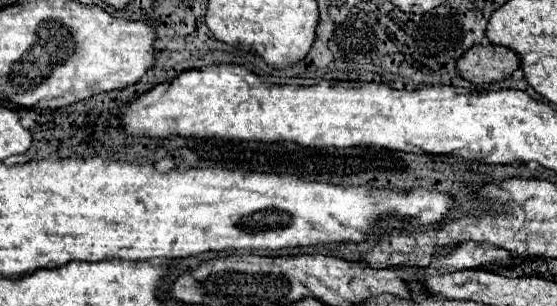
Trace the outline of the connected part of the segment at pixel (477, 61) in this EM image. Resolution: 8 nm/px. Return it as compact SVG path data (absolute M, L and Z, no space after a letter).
M492 43L474 45L458 59L458 73L470 83L484 85L496 83L510 77L512 71L520 67L520 57L508 47L498 47Z

